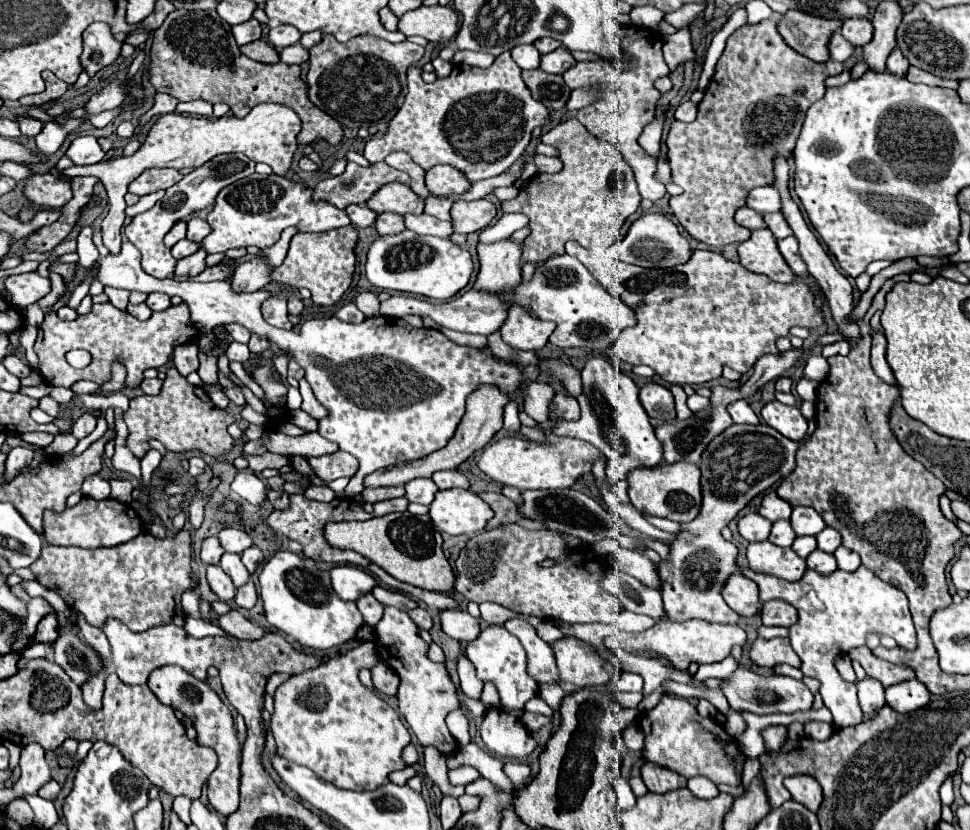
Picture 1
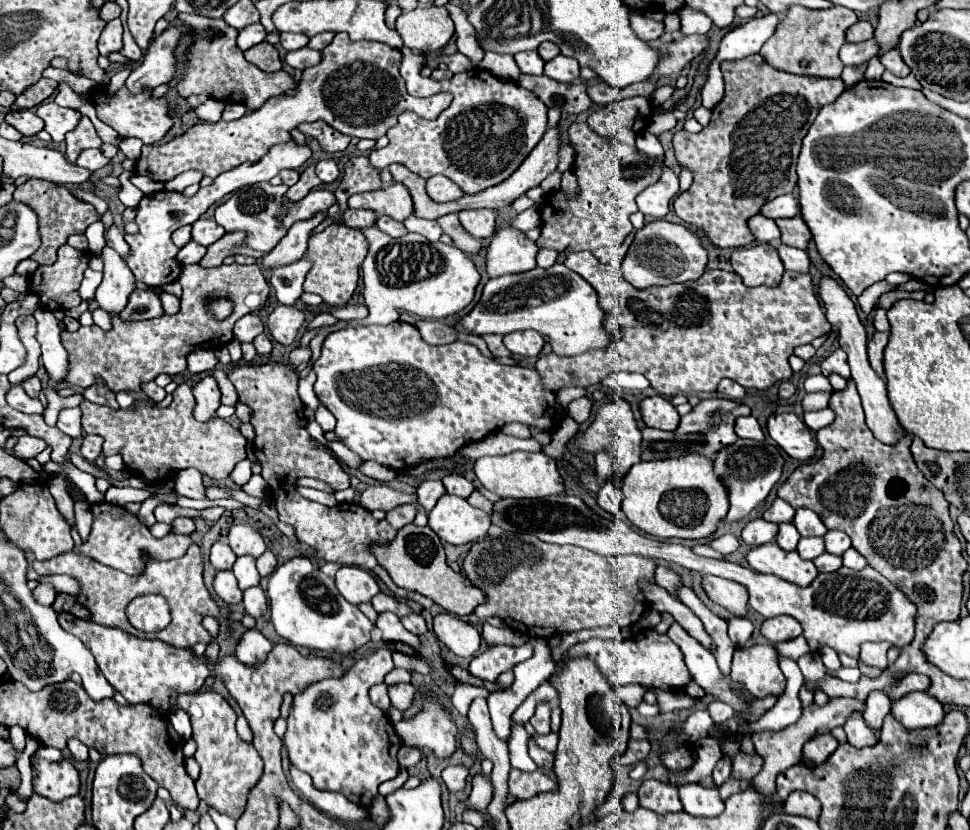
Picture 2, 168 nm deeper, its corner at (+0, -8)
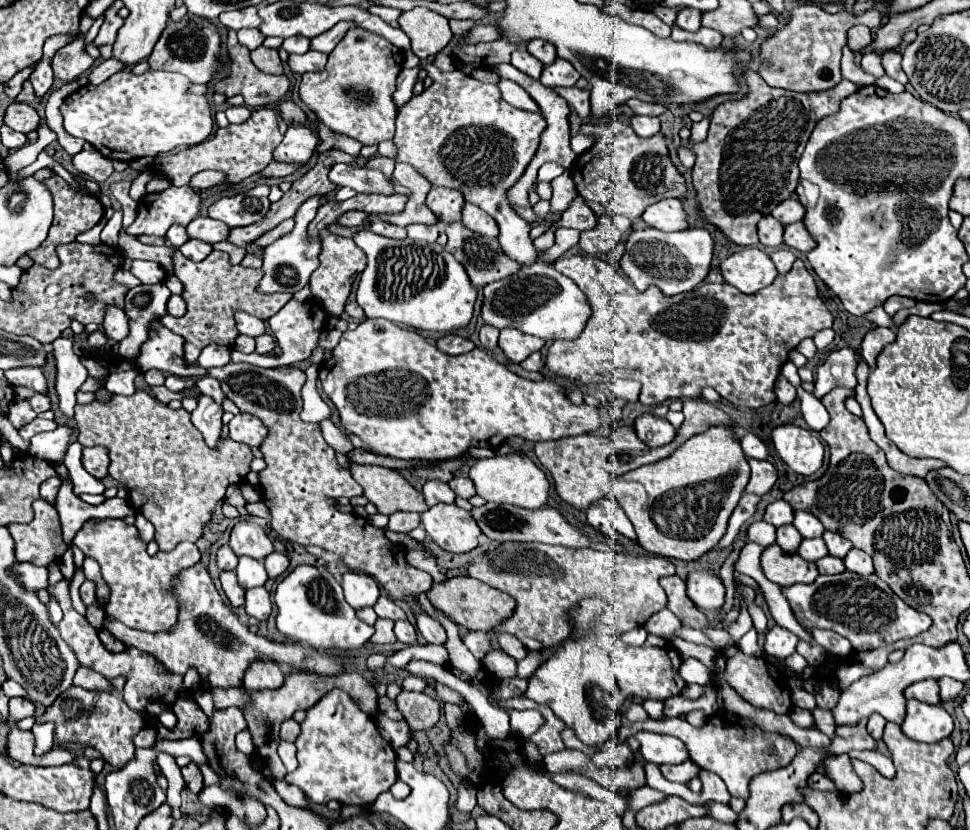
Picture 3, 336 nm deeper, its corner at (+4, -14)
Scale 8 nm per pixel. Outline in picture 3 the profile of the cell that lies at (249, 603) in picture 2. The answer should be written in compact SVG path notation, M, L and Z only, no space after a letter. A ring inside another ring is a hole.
M256 587L256 589L248 589L246 591L246 613L250 617L256 617L258 621L266 621L266 617L270 615L272 611L272 601L270 601L270 595L264 587Z

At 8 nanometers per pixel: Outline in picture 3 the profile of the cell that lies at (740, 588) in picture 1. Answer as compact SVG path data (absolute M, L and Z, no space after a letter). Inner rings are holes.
M694 571L688 575L688 597L696 603L696 607L706 611L720 611L726 599L726 587L718 579L718 575L710 575L710 571Z

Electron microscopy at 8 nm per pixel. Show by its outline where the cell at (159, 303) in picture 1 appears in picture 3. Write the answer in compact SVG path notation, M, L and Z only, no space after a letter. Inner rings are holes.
M172 295L170 299L168 299L168 315L172 315L172 317L182 317L186 313L186 303L184 303L184 299L180 297L180 295Z

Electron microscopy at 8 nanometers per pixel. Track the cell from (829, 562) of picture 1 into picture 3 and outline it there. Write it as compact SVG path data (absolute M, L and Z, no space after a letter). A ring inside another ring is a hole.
M826 555L826 557L818 559L818 561L816 561L816 567L818 567L820 573L826 573L826 575L834 575L834 573L842 573L842 571L844 571L842 559L832 557L832 555Z

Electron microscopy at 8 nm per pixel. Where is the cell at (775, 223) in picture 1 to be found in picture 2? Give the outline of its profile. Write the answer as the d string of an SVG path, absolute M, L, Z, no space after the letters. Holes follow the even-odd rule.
M792 217L792 219L778 219L776 221L780 231L782 231L782 243L796 247L796 249L806 249L808 241L812 237L810 229L806 227L802 217Z

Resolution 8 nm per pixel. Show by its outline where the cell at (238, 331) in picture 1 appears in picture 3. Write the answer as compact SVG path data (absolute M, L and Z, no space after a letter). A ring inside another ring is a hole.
M238 311L236 313L236 325L238 325L238 331L242 335L248 335L248 337L258 337L266 331L266 323L254 315L248 315L244 311Z

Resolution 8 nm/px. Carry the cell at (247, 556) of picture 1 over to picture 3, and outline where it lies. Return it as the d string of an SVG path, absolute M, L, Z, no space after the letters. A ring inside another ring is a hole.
M270 553L266 559L264 559L264 567L266 567L266 573L270 579L276 579L278 575L282 575L288 567L288 557L284 553Z

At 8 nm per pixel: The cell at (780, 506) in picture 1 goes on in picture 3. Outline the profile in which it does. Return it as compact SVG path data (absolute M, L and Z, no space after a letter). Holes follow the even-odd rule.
M774 501L766 507L766 513L764 513L764 521L774 525L774 527L782 527L782 525L790 525L792 523L792 517L794 517L794 511L792 507L786 503L786 501Z

